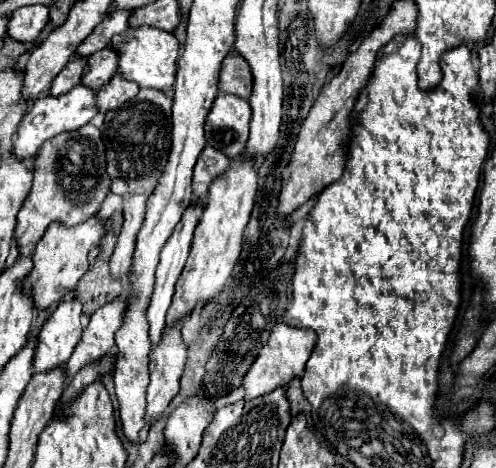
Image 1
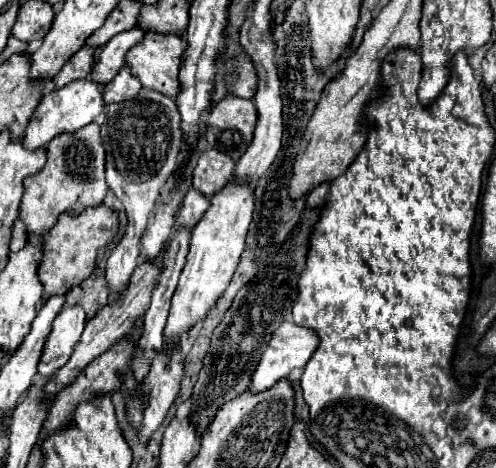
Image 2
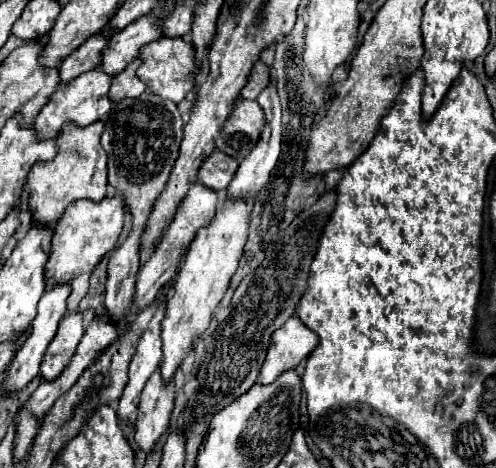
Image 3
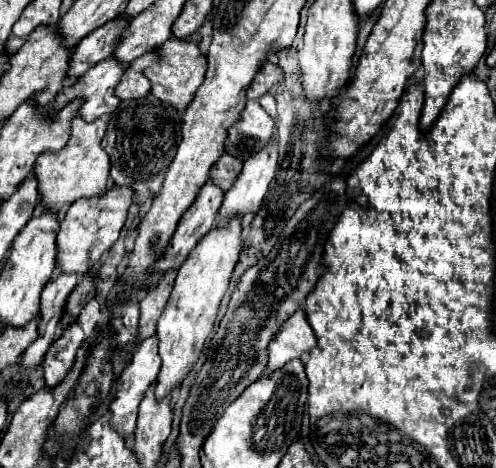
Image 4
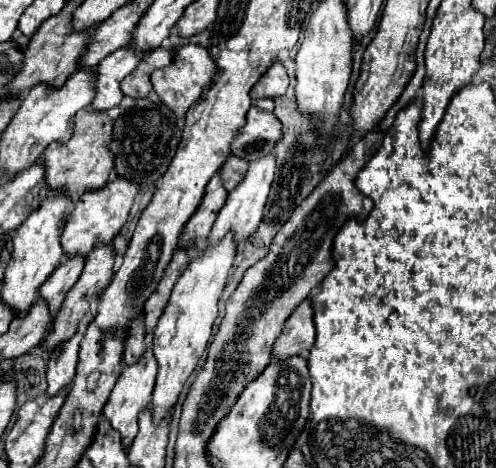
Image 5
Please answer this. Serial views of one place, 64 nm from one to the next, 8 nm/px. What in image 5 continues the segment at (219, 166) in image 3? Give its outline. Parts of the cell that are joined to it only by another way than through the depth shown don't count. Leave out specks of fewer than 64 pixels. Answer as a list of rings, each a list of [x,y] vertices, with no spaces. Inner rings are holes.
[[[230,156],[224,164],[222,164],[222,180],[228,192],[232,192],[232,188],[236,188],[240,184],[240,180],[244,180],[244,172],[248,170],[248,162],[240,160],[238,156]]]

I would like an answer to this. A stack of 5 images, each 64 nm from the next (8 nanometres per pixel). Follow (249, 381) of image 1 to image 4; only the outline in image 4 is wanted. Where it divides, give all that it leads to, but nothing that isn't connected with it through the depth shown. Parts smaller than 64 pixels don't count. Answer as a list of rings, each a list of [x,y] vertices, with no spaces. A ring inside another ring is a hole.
[[[298,308],[282,326],[282,330],[272,338],[272,344],[268,346],[268,370],[278,370],[286,362],[300,358],[302,352],[310,350],[316,344],[316,336],[308,324],[308,318],[304,316],[304,308]]]

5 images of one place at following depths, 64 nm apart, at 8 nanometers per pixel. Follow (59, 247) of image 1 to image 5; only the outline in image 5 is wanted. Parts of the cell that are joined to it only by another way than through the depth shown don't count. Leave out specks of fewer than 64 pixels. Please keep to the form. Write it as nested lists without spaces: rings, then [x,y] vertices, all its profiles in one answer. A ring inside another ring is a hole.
[[[112,176],[108,184],[104,184],[104,188],[98,188],[96,192],[86,192],[84,196],[80,196],[76,202],[76,208],[70,212],[66,220],[66,228],[60,238],[64,252],[68,256],[74,256],[74,254],[86,256],[96,242],[110,242],[128,220],[130,208],[138,192],[142,192],[140,184],[132,184],[130,180],[124,180],[124,176]]]

